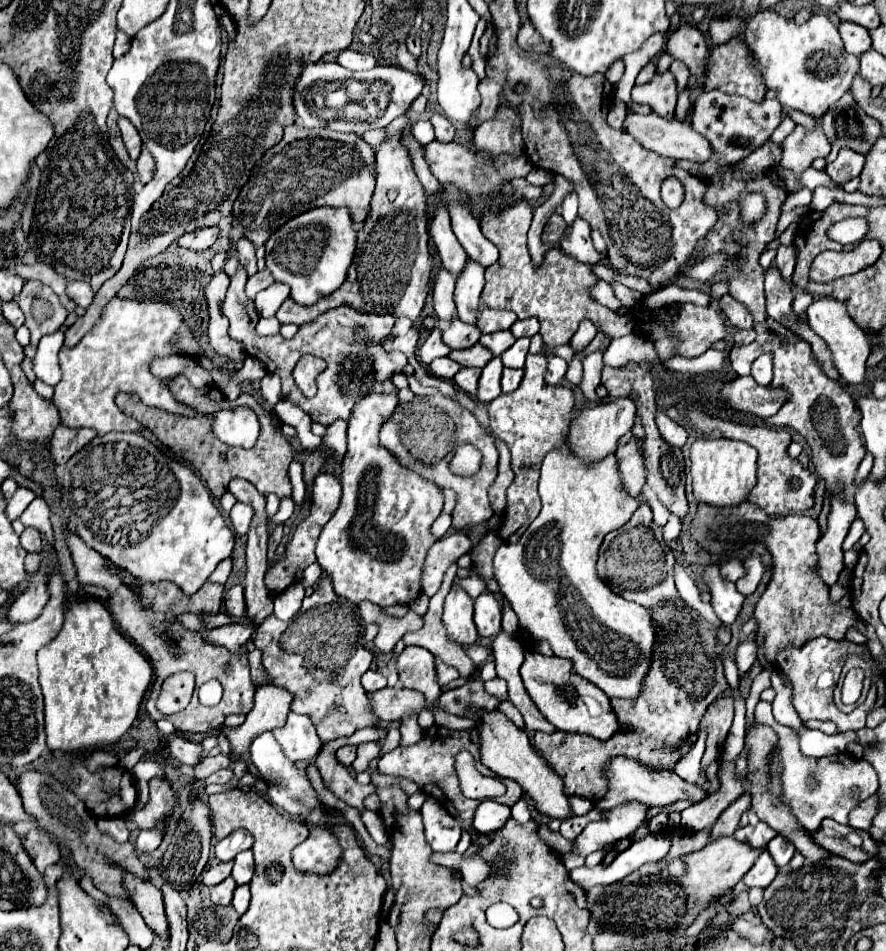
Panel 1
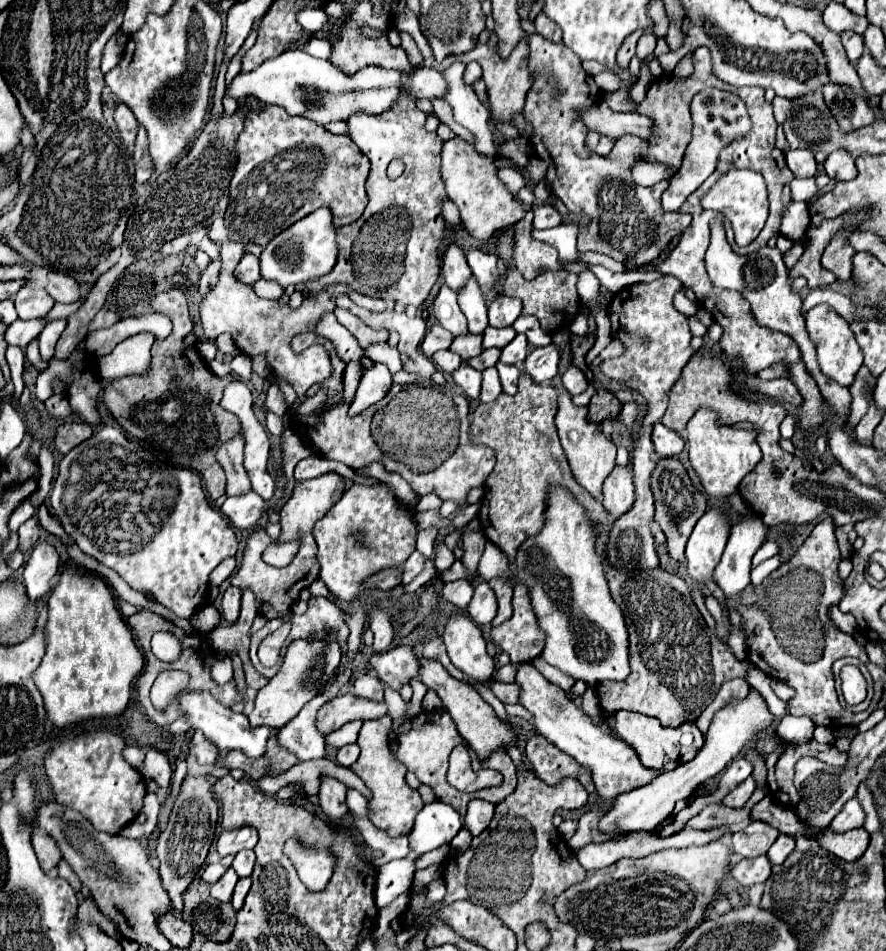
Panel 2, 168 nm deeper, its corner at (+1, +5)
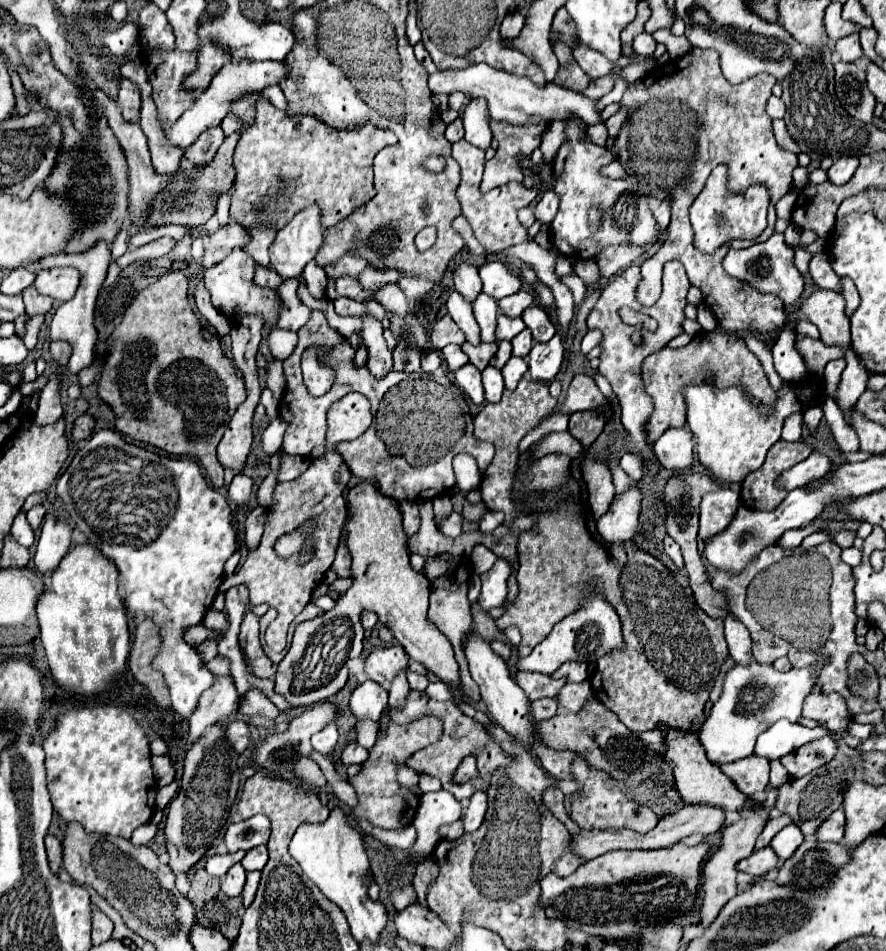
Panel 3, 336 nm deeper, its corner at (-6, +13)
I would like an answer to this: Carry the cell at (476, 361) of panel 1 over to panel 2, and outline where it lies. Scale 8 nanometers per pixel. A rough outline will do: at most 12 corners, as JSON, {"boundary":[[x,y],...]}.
{"boundary":[[499,348],[483,350],[467,364],[485,370],[497,364]]}

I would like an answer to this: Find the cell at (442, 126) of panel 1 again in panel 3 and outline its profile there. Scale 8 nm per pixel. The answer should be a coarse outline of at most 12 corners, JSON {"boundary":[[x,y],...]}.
{"boundary":[[460,118],[446,128],[446,138],[450,142],[464,138]]}

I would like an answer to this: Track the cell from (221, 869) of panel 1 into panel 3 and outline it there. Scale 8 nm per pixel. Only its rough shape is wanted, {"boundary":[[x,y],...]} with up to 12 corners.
{"boundary":[[246,852],[212,856],[206,862],[206,872],[224,876],[230,866],[242,860]]}

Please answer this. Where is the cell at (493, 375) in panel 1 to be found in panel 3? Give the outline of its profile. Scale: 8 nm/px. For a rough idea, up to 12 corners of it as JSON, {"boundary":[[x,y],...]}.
{"boundary":[[498,368],[482,372],[486,402],[500,402],[504,376]]}

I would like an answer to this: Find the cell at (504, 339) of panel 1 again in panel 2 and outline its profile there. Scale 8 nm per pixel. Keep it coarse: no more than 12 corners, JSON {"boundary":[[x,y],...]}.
{"boundary":[[487,328],[483,348],[505,348],[517,332]]}

